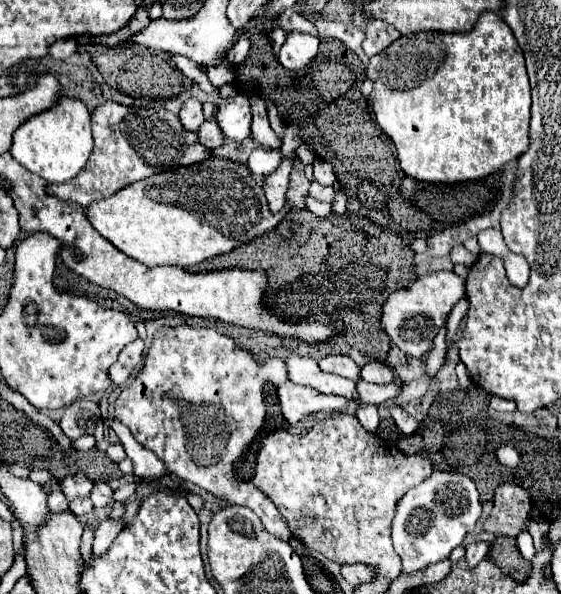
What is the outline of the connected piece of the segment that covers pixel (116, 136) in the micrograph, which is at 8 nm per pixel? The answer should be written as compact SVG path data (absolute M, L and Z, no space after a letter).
M107 101L91 113L91 127L95 147L85 169L69 183L49 185L46 189L49 195L87 207L93 201L111 197L117 189L147 179L167 167L199 163L211 155L197 141L197 133L185 131L179 117L167 109L137 109Z

